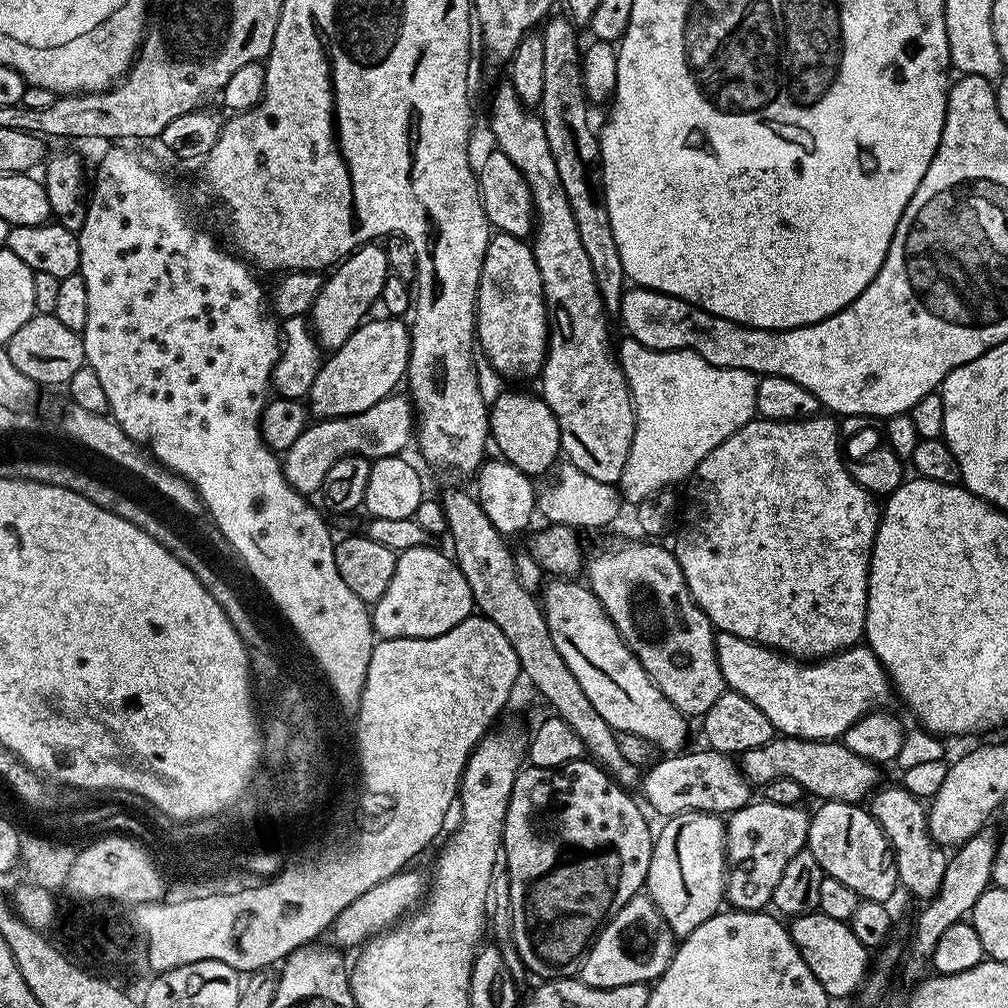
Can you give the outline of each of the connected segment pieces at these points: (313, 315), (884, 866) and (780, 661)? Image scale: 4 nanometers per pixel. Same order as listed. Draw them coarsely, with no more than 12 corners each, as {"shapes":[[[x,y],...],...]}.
{"shapes":[[[379,243],[327,273],[310,313],[321,349],[340,348],[390,275]],[[825,800],[807,851],[865,900],[898,892],[896,857],[867,807]],[[716,632],[725,685],[781,736],[839,741],[890,696],[874,650],[815,662]]]}

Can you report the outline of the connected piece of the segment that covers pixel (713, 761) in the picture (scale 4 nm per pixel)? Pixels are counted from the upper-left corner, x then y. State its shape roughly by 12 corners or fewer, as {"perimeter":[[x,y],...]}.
{"perimeter":[[681,751],[643,773],[647,807],[731,814],[750,803],[723,752]]}

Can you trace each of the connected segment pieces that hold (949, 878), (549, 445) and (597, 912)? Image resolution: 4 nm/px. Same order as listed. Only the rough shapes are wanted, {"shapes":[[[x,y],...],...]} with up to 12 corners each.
{"shapes":[[[997,833],[949,855],[938,894],[921,907],[914,959],[971,913],[993,883]],[[536,394],[490,404],[490,440],[531,478],[562,456],[558,422]],[[588,758],[516,775],[512,941],[576,976],[654,832]]]}

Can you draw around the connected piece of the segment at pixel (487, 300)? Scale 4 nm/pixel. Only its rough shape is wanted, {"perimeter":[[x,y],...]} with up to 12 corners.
{"perimeter":[[521,237],[488,241],[479,351],[512,380],[539,377],[550,321]]}

